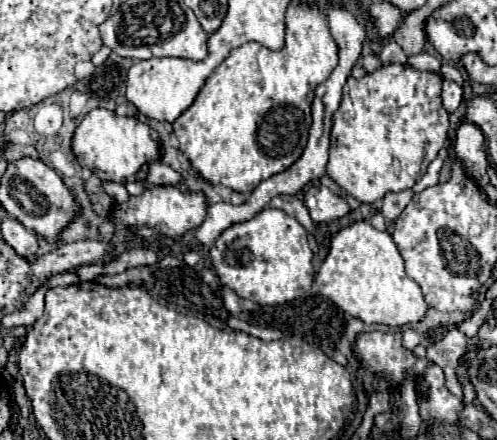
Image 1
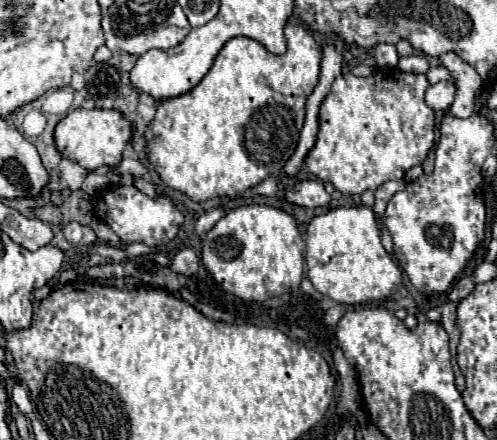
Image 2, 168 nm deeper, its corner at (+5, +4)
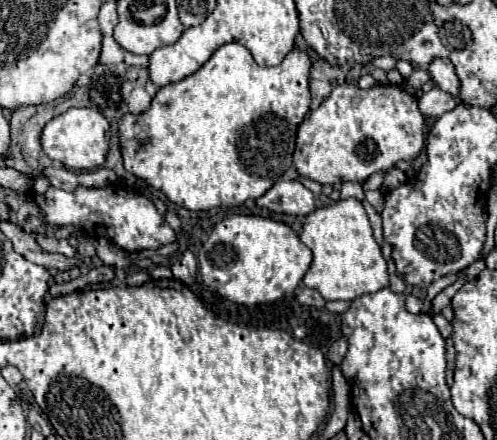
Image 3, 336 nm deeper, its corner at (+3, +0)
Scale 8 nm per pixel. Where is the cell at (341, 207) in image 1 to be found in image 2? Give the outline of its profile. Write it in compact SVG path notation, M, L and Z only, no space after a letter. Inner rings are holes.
M306 180L296 182L292 188L284 188L284 198L292 204L304 206L304 208L318 208L330 204L330 194L324 190L324 184L320 180Z

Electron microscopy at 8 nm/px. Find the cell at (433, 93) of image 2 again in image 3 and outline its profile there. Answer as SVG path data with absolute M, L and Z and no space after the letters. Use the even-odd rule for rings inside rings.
M434 86L430 92L424 92L420 96L418 106L420 106L420 112L424 116L438 118L444 112L450 112L450 108L456 108L456 100L448 92L442 92L438 86Z

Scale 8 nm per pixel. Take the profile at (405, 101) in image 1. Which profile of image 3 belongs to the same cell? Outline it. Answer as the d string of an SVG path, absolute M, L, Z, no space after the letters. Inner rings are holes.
M338 84L332 94L308 114L308 118L298 128L296 150L294 150L294 166L300 176L310 178L318 184L340 184L340 182L356 182L362 184L374 172L390 172L396 168L400 160L414 160L426 142L426 124L424 116L418 108L416 98L396 86L396 84L376 84L368 90L362 90L356 84Z

